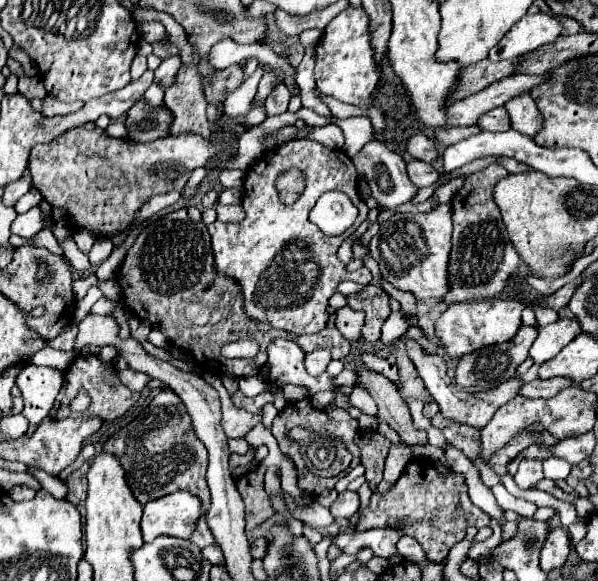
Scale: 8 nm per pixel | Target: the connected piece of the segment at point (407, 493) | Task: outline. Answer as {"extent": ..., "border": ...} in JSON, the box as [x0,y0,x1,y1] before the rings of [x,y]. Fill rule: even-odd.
{"extent":[357,459,489,559],"border":[[[413,459],[405,465],[395,487],[383,495],[371,497],[369,507],[363,511],[357,531],[371,527],[401,529],[403,535],[415,537],[429,559],[445,559],[449,549],[465,537],[469,525],[485,527],[489,515],[475,507],[469,499],[465,477],[457,471],[439,471],[429,459]]]}

